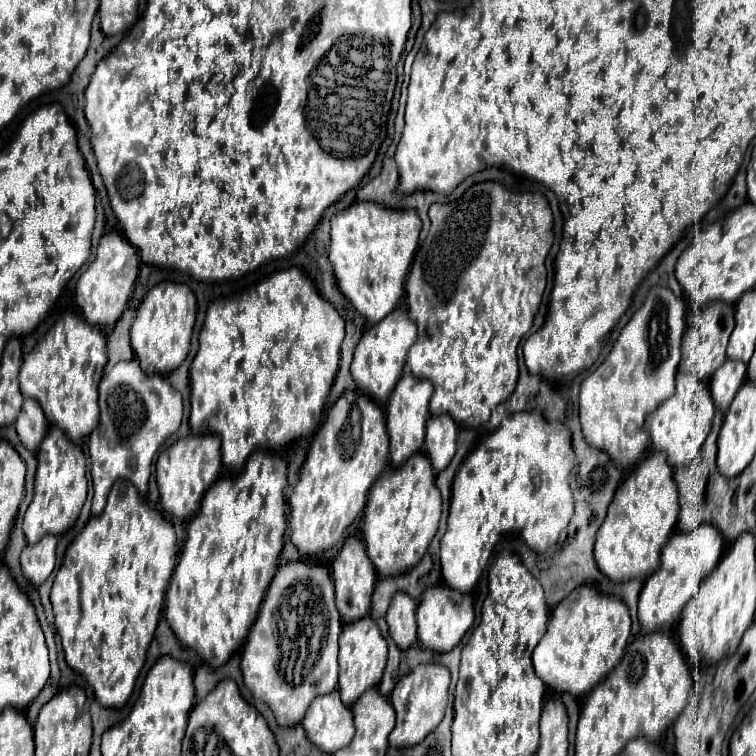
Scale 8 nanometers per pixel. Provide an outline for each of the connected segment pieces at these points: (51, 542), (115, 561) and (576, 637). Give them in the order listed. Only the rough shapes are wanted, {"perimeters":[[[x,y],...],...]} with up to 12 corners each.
{"perimeters":[[[57,536],[21,552],[21,570],[35,586],[55,568]],[[129,480],[51,588],[67,664],[129,700],[179,548]],[[583,584],[533,650],[555,692],[587,694],[619,664],[627,604]]]}

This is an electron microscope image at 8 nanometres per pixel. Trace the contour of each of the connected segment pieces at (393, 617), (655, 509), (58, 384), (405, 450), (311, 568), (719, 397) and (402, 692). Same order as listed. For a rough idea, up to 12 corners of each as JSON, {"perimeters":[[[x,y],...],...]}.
{"perimeters":[[[405,592],[391,600],[385,620],[399,648],[417,640],[417,602]],[[665,452],[635,466],[595,540],[615,582],[651,576],[679,502]],[[67,312],[19,388],[79,444],[99,424],[101,328]],[[405,374],[387,404],[391,462],[423,448],[433,384]],[[283,562],[241,672],[279,726],[337,688],[329,570]],[[727,358],[709,382],[719,410],[729,408],[747,366]],[[419,664],[389,696],[389,744],[419,744],[443,720],[449,670]]]}

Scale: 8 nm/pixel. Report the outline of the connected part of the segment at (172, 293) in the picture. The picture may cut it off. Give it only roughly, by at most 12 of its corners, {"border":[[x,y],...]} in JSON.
{"border":[[161,282],[131,326],[143,372],[167,376],[187,358],[195,296]]}

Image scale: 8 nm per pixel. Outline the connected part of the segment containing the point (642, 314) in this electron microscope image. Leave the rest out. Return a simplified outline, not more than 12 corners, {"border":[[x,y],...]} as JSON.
{"border":[[653,286],[581,384],[583,436],[621,468],[675,392],[681,298]]}

